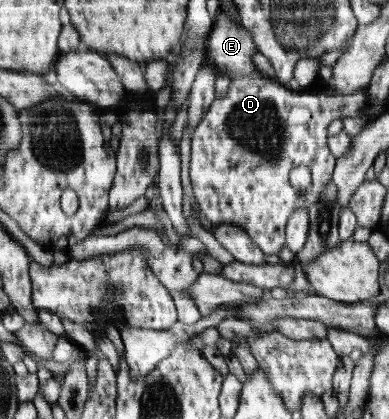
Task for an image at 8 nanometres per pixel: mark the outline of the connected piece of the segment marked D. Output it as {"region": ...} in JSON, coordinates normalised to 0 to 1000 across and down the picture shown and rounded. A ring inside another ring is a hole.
{"region":[[[668,169],[658,181],[596,191],[581,232],[553,236],[494,327],[486,415],[517,511],[550,539],[599,532],[622,542],[681,606],[715,606],[735,585],[740,523],[761,501],[817,484],[861,415],[869,379],[843,344],[843,303],[879,279],[925,274],[949,255],[949,239],[941,212],[900,229],[861,232],[787,217],[761,222],[684,179],[676,184]],[[771,394],[794,399],[799,413],[799,444],[784,458],[756,451],[740,430],[746,408]]]}

